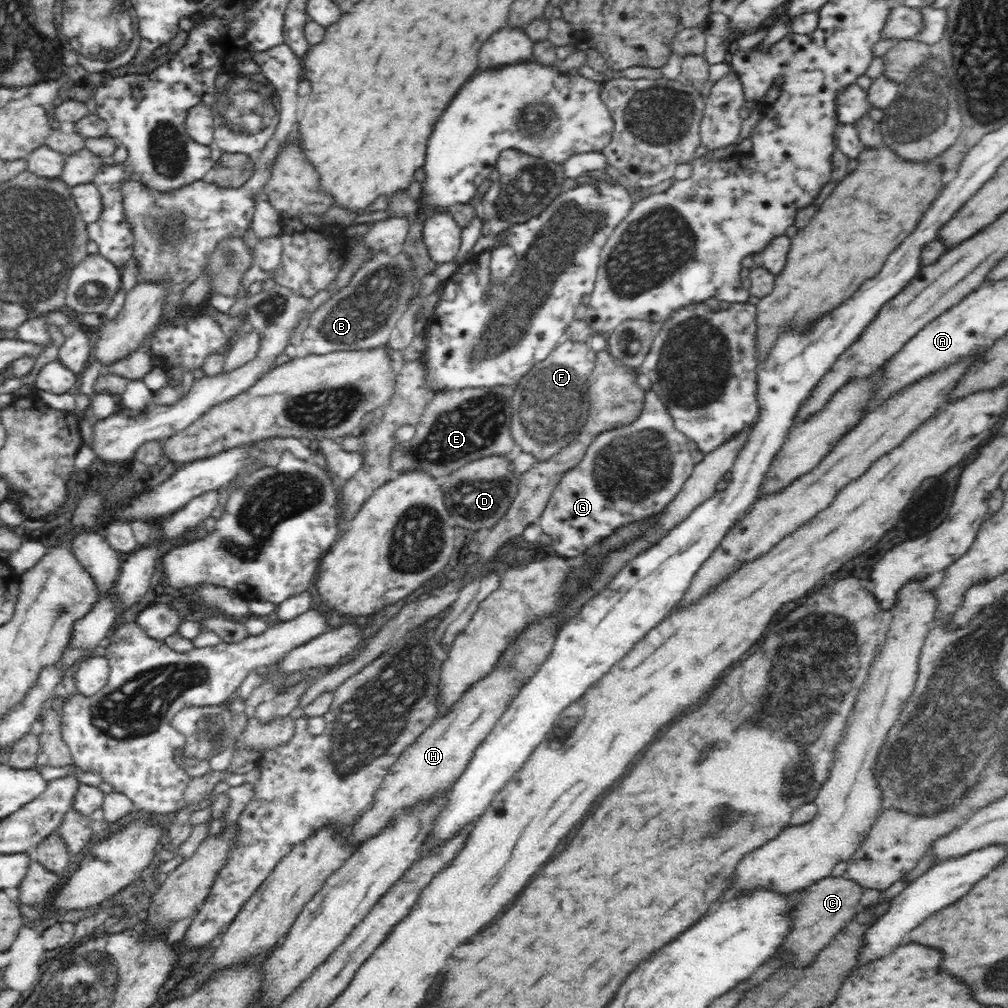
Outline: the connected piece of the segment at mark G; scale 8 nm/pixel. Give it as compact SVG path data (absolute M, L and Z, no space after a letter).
M652 389L645 393L642 410L634 422L598 434L590 442L582 460L562 474L536 522L542 532L551 536L551 546L559 557L576 558L620 526L658 514L682 490L685 480L692 474L694 462L690 458L688 441L689 438L676 429L674 418Z

